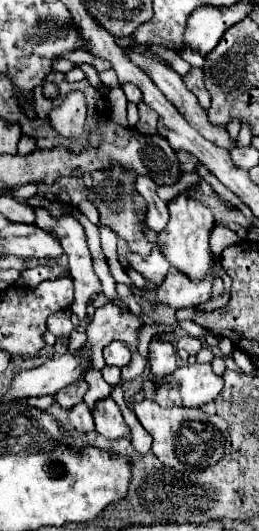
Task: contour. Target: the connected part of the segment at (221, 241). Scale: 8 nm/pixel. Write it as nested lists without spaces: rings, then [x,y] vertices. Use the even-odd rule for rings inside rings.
[[[215,224],[215,226],[213,226],[213,230],[211,230],[211,234],[209,234],[211,252],[213,252],[215,256],[219,256],[227,246],[235,244],[237,240],[239,240],[239,238],[237,238],[237,234],[235,234],[235,232],[231,232],[229,228],[221,226],[221,224]]]

